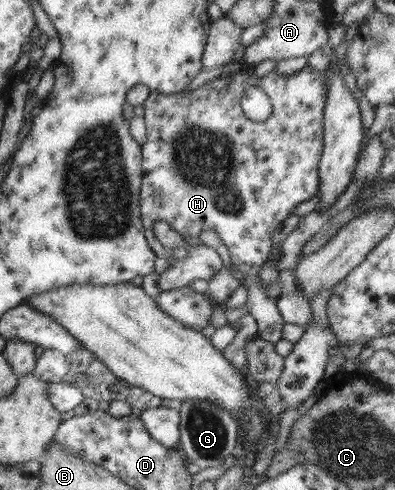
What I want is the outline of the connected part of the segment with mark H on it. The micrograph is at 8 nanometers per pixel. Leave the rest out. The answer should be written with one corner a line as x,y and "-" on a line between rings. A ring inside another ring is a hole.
304,67
293,75
282,75
272,70
267,75
257,77
255,74
249,76
247,70
243,70
239,73
231,74
229,86
222,88
221,90
215,90
211,88
207,83
203,86
191,90
191,92
179,92
176,94
165,95
158,91
151,91
147,96
147,99
143,103
144,109
144,121
146,125
146,140
142,147
142,162
141,162
141,193
140,193
140,205
141,205
141,223
144,227
144,234
149,244
149,248
153,251
153,254
161,261
161,264
169,263
177,259
186,259
189,256
189,248
199,246
201,243
199,235
201,231
213,229
217,235
221,238
221,241
227,246
229,250
229,256
231,258
232,265
238,268
238,270
244,275
243,286
247,288
248,300
246,305
248,312
253,315
258,323
258,337
261,340
268,341
269,343
275,344
281,339
281,332
283,331
283,325
285,322
281,317
280,311
278,310
277,304
268,297
266,293
265,282
258,276
258,271
268,261
268,257
271,254
272,247
272,236
275,233
275,229
278,229
283,223
284,219
287,219
289,215
293,213
293,210
300,204
308,199
311,199
318,193
319,189
319,162
323,151
323,134
324,134
324,108
326,105
326,97
328,96
328,89
325,86
326,69
324,71
313,71
310,67
-
249,86
257,86
264,89
264,92
269,96
270,103
272,106
271,116
266,121
252,121
245,116
245,113
241,108
241,96
243,95
244,89
-
155,221
165,221
172,229
177,231
188,248
179,247
176,249
169,249
163,247
161,242
157,240
155,234
153,234
153,223

